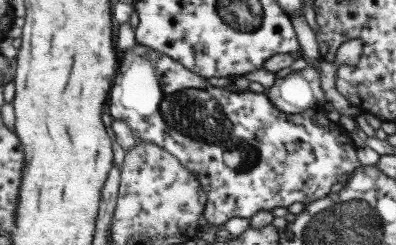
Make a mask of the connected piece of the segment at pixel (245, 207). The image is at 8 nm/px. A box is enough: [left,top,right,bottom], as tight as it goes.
[110,44,361,226]

